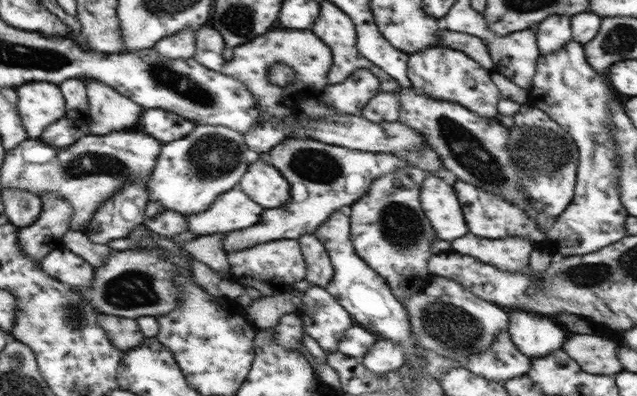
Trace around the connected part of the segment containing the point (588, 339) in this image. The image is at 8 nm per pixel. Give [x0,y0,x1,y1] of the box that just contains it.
[563,335,621,373]

